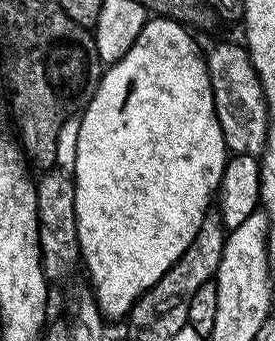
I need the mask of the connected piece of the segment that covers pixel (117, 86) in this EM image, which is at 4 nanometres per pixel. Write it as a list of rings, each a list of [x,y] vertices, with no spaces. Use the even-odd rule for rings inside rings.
[[[154,16],[147,21],[135,43],[128,48],[119,62],[111,65],[98,81],[96,92],[86,103],[77,119],[78,131],[74,139],[74,191],[76,192],[76,228],[78,229],[78,248],[84,270],[90,273],[89,285],[97,299],[98,309],[107,319],[122,318],[129,315],[137,300],[148,288],[152,288],[184,256],[184,252],[196,240],[196,232],[200,232],[200,224],[206,219],[211,209],[210,197],[215,197],[221,184],[222,173],[228,159],[228,151],[224,144],[224,136],[220,132],[220,124],[216,120],[212,88],[206,71],[206,59],[203,51],[198,51],[196,43],[190,39],[191,31],[181,22],[173,22],[171,18]]]

